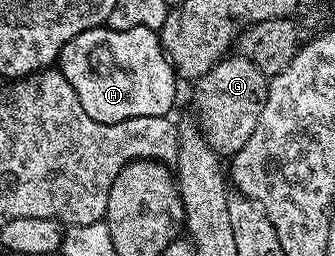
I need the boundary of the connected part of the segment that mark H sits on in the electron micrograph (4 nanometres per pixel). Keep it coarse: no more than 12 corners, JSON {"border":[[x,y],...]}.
{"border":[[107,26],[58,57],[94,122],[168,116],[157,29]]}

